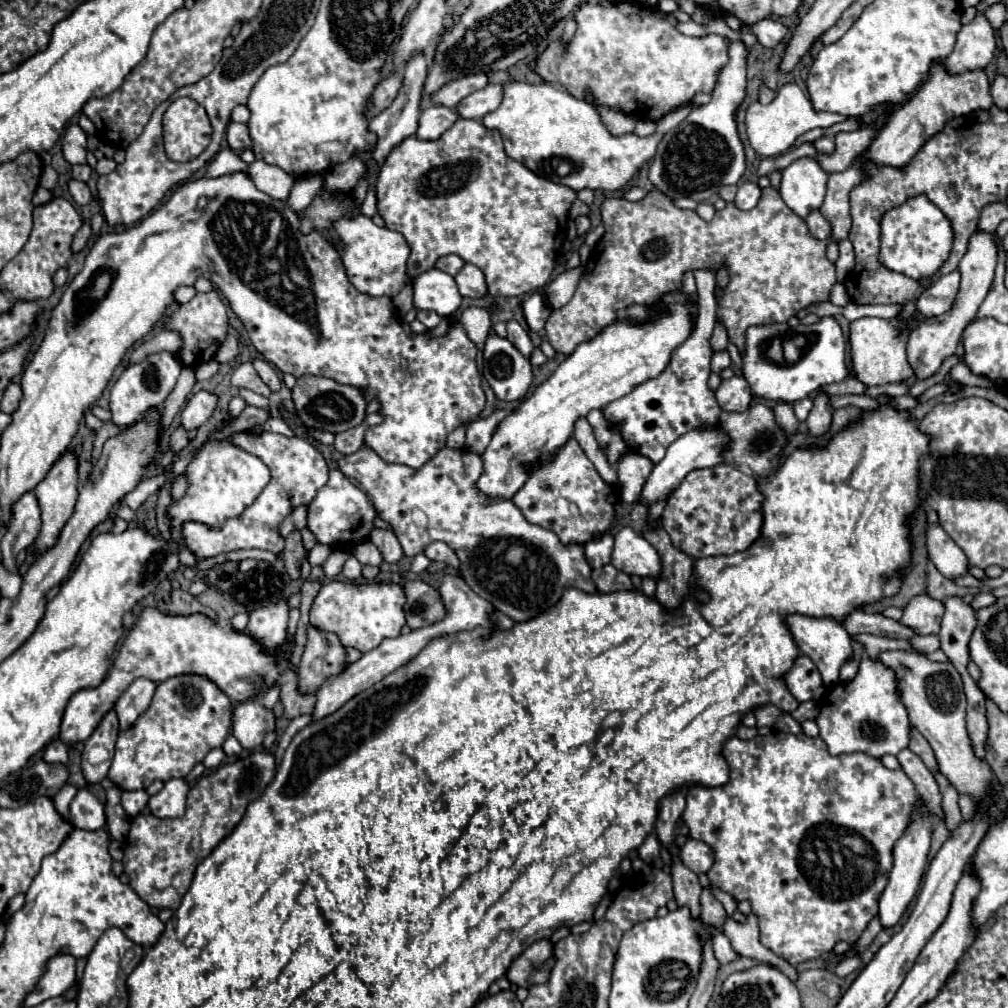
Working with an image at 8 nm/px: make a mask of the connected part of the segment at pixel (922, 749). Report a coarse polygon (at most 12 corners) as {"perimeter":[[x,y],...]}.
{"perimeter":[[911,728],[909,750],[929,770],[937,770],[937,760],[929,742]]}

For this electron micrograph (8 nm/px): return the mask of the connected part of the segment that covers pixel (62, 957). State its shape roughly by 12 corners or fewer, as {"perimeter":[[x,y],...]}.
{"perimeter":[[75,958],[49,960],[25,1006],[63,996],[75,982]]}

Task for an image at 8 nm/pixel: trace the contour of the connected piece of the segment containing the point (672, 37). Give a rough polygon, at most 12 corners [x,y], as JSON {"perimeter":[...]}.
{"perimeter":[[641,2],[581,4],[531,70],[659,120],[713,92],[727,40]]}

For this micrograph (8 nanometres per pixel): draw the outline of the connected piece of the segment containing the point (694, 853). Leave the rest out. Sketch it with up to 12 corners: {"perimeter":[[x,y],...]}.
{"perimeter":[[687,838],[679,860],[695,874],[713,864],[713,850],[705,842]]}

